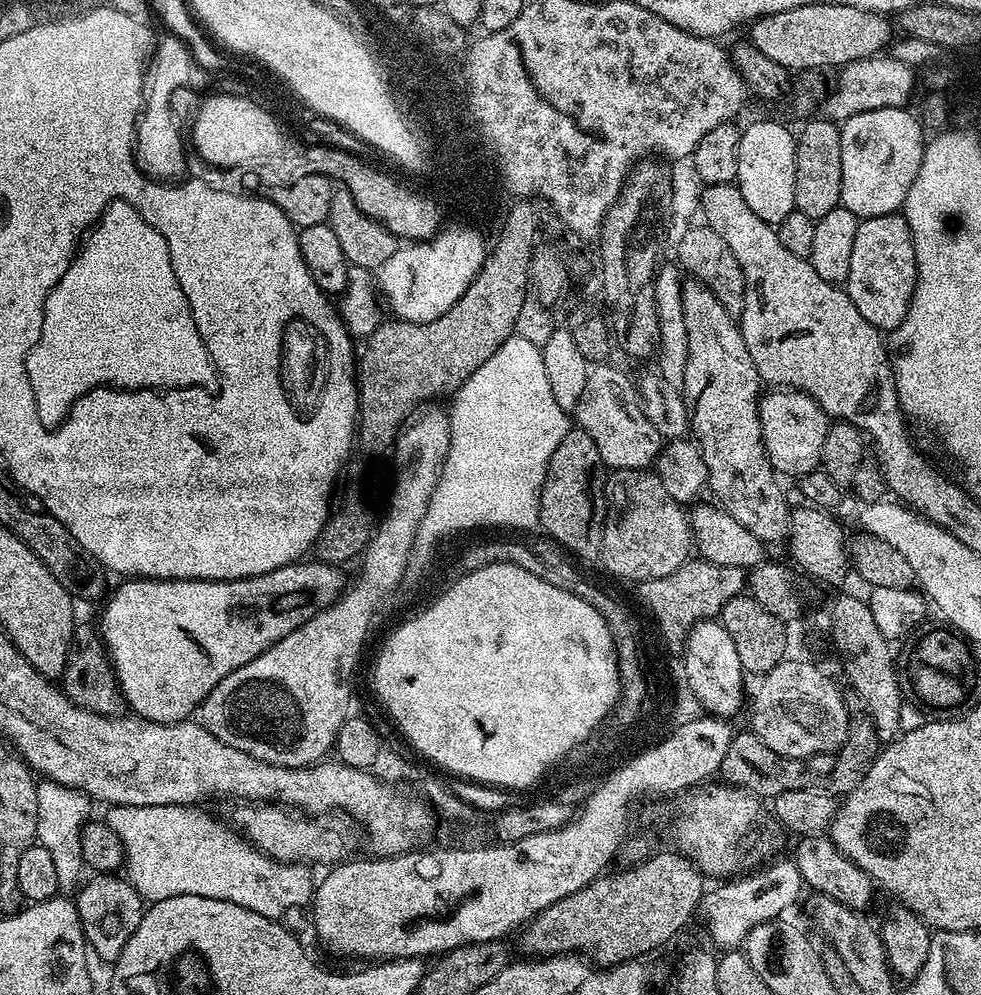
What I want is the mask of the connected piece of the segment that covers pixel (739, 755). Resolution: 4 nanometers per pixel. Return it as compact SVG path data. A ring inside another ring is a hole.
M751 730L737 731L733 735L726 757L723 759L720 776L725 783L744 788L766 800L773 800L782 792L791 790L808 789L823 792L824 784L826 784L826 776L811 770L807 761L778 754L766 746Z

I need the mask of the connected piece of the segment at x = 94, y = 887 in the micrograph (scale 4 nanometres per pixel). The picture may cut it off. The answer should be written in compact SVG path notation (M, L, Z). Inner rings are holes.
M92 874L79 885L74 899L87 947L100 960L115 962L144 917L146 904L137 894L136 887L120 874Z

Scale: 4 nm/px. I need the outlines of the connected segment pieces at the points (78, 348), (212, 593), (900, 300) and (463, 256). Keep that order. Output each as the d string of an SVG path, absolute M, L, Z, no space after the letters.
M127 199L111 200L107 208L100 213L98 223L83 237L78 251L68 264L66 274L52 289L48 291L48 297L44 303L44 317L40 327L40 337L35 346L24 357L28 381L34 390L34 402L38 410L38 418L42 426L57 428L68 416L68 412L74 406L82 394L101 386L114 388L206 388L211 389L217 383L216 365L212 362L212 356L206 350L202 342L202 334L194 326L194 318L190 314L190 306L186 302L186 294L182 294L182 286L178 286L178 278L174 276L175 266L170 262L170 250L166 246L166 238L158 234L154 225L144 221L142 214L136 209L135 203Z
M316 558L307 560L241 580L125 579L125 584L118 585L104 604L98 635L129 709L155 724L177 724L189 719L226 674L270 650L314 614L331 608L346 587L341 569Z
M891 212L857 223L846 291L850 302L858 306L858 314L881 333L895 333L902 318L909 316L908 307L916 296L916 255L914 238L903 214Z
M445 227L436 233L431 240L419 242L408 242L397 247L390 258L386 258L384 265L378 269L378 288L383 299L392 307L391 315L397 320L408 320L410 323L433 322L441 318L442 314L450 310L452 306L466 293L478 275L480 267L486 257L486 246L484 240L472 228Z

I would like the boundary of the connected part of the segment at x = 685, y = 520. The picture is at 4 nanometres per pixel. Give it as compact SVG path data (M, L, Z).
M615 470L607 477L604 495L607 513L598 560L608 573L641 584L668 577L687 563L694 548L691 521L681 503L666 492L655 471Z

